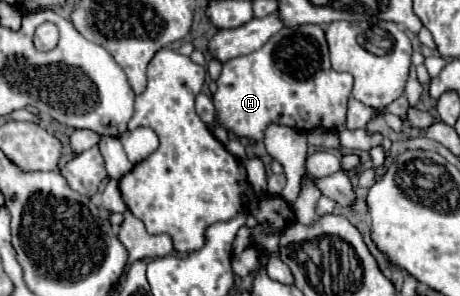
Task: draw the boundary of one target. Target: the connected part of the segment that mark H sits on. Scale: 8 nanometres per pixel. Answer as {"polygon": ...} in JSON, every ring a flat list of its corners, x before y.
{"polygon":[[296,25,284,27,274,33,266,45,254,53,234,57,224,63,222,75,218,77,218,91,212,95,216,107,216,121,234,137,262,141,264,131,270,123,280,123,300,133,308,133,312,129,328,129,334,131,344,127,346,123,346,105,352,91,352,75,338,73,330,65,326,35,320,25]]}

